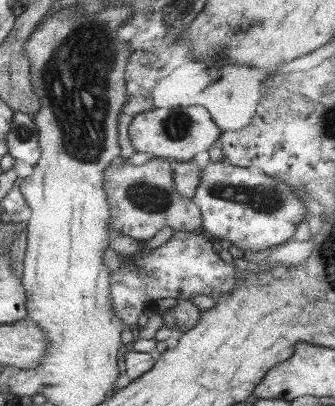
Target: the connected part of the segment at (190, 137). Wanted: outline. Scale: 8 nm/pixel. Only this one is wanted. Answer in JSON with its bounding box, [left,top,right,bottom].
[127,105,220,162]

